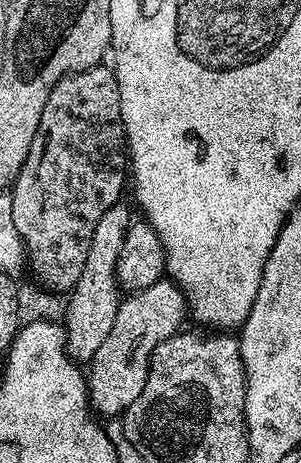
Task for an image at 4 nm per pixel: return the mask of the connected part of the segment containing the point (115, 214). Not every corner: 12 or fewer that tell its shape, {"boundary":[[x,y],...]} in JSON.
{"boundary":[[125,203],[99,219],[67,294],[65,350],[90,361],[123,300]]}

